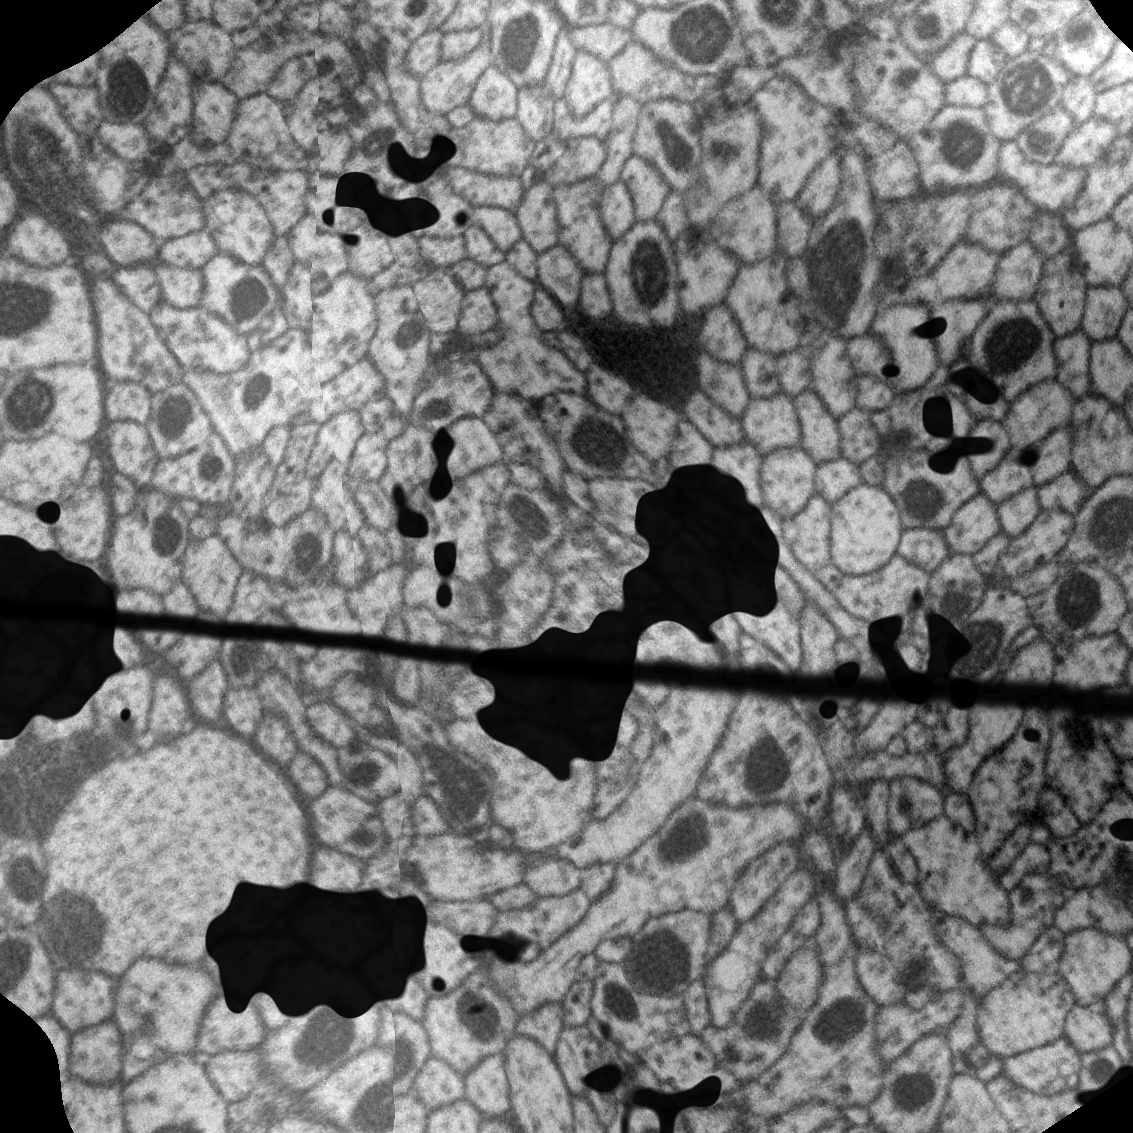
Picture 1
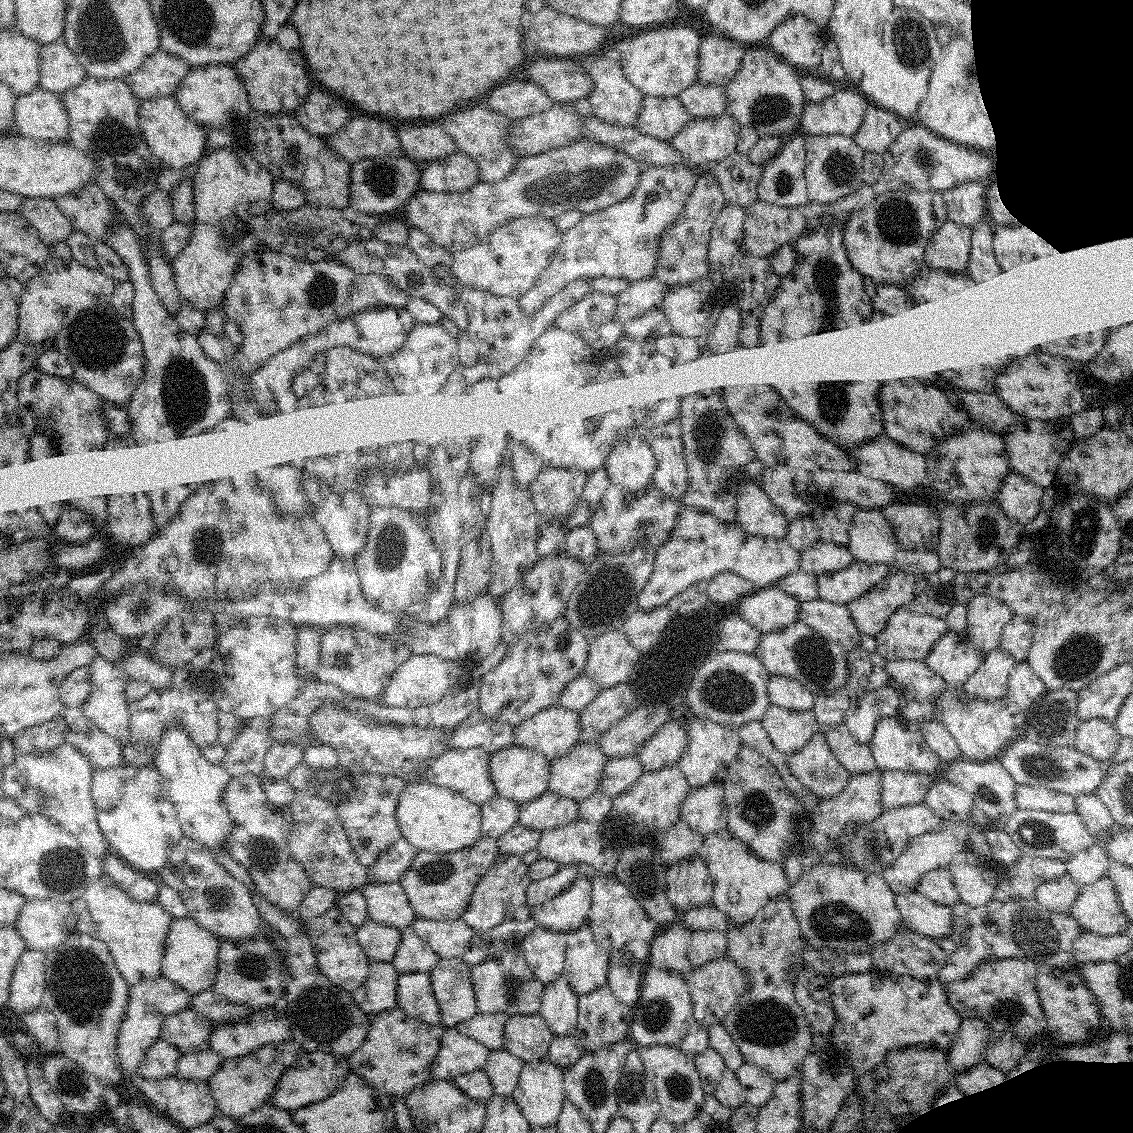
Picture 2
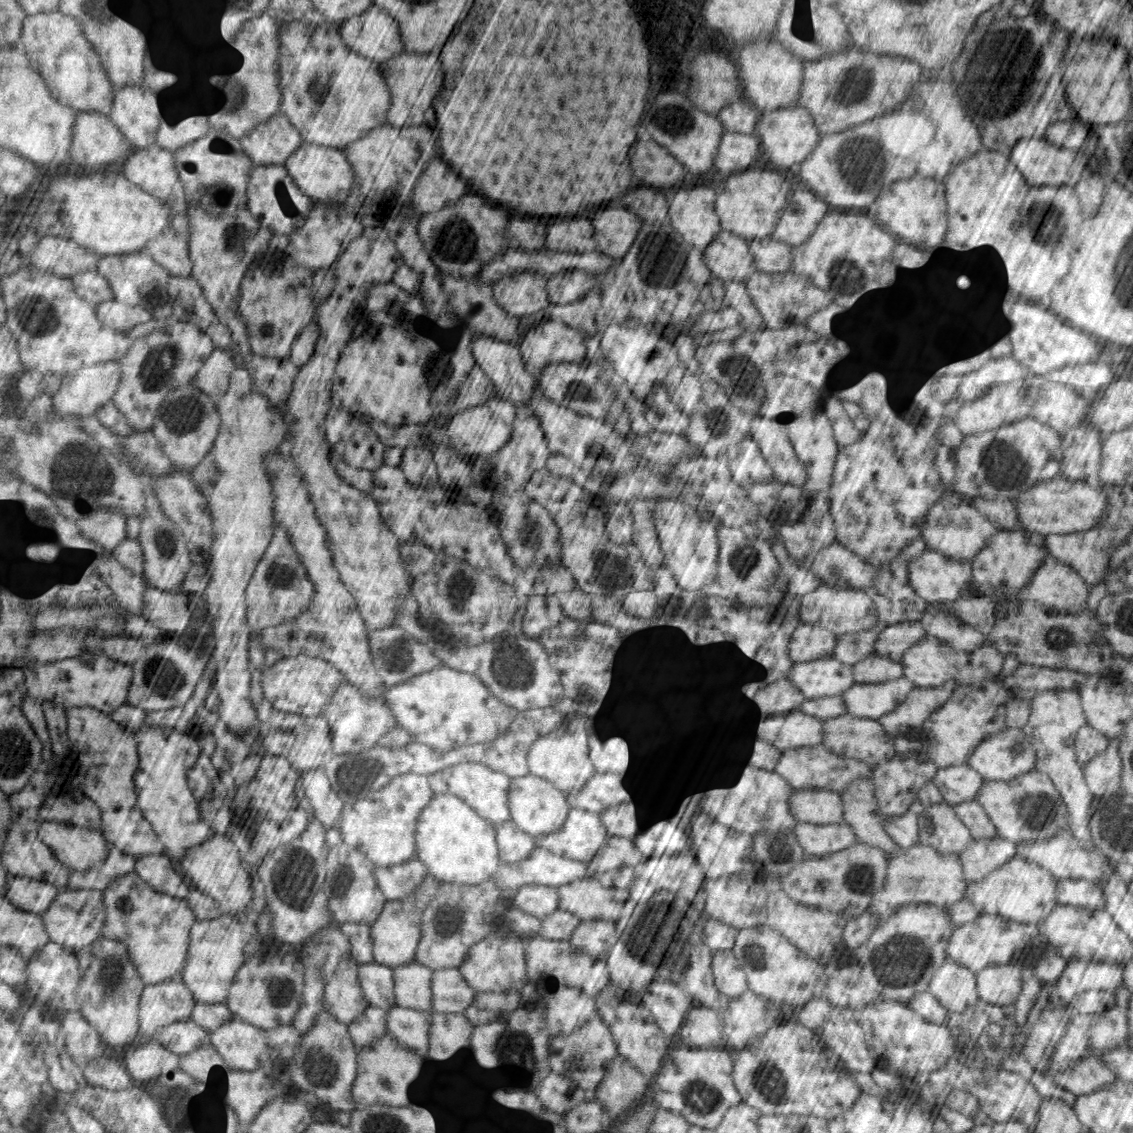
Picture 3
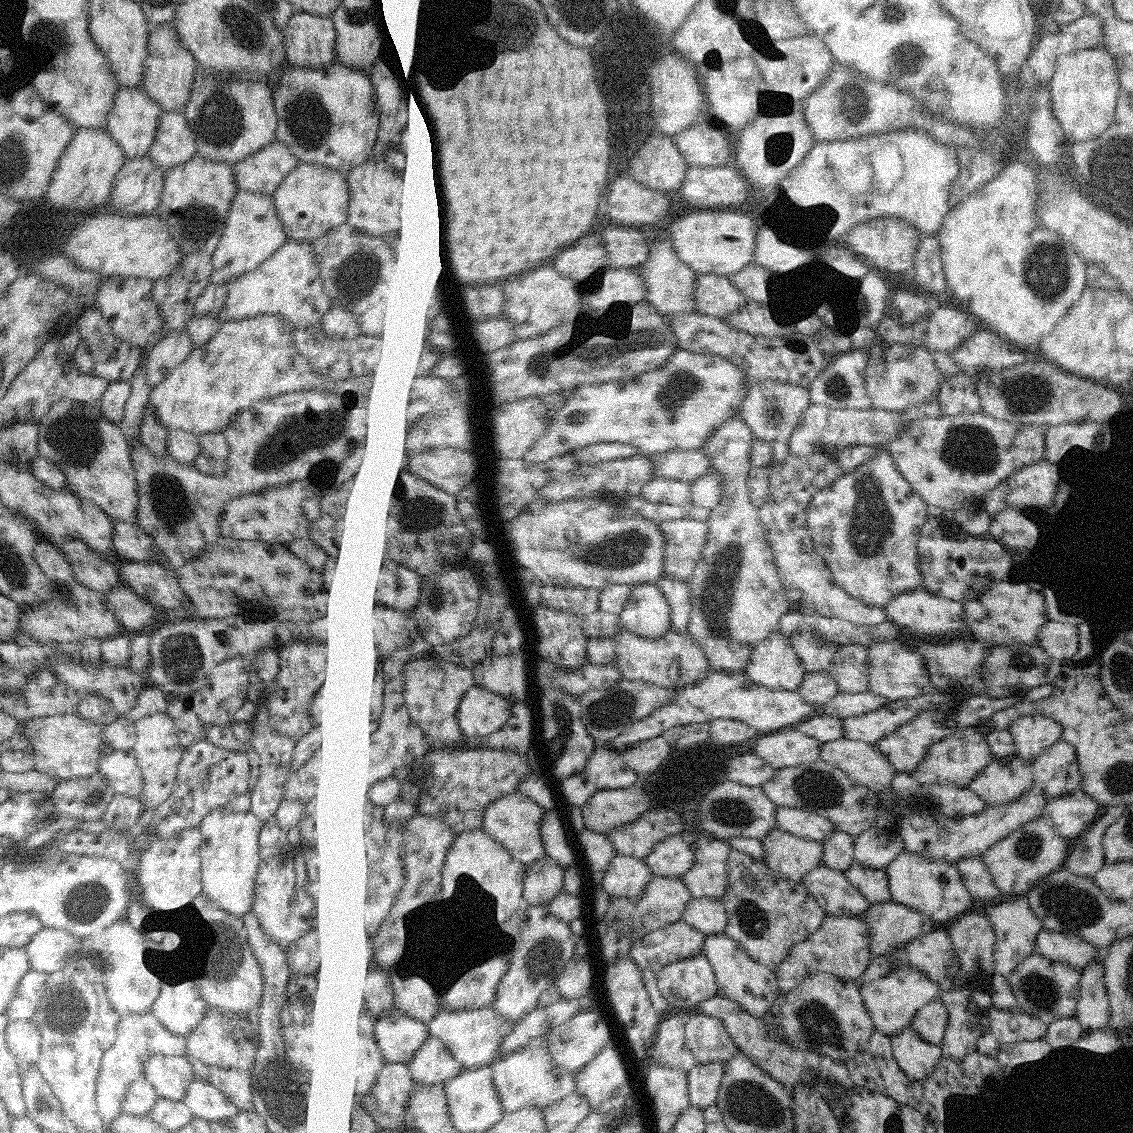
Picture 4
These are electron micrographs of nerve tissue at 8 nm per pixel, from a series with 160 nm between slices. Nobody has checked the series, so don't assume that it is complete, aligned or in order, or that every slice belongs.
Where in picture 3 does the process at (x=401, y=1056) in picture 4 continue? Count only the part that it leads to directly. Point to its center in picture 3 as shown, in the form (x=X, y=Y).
(x=377, y=980)

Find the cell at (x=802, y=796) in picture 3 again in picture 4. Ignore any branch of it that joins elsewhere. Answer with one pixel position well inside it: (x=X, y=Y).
(x=792, y=820)

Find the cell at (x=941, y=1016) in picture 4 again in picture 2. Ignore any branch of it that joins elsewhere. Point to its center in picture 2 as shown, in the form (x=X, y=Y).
(x=938, y=887)

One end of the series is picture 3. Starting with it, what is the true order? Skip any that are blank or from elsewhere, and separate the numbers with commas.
3, 1, 2, 4

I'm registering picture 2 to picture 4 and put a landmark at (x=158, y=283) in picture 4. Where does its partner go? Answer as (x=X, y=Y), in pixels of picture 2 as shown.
(x=121, y=193)

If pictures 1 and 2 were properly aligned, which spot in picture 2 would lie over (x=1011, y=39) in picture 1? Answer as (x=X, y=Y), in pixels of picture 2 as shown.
(x=729, y=1100)

